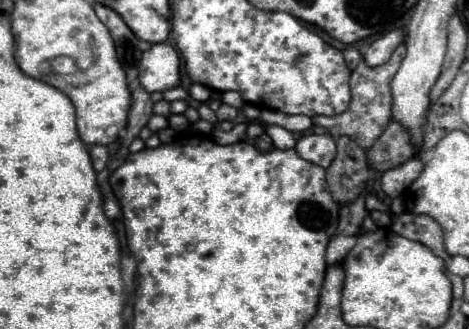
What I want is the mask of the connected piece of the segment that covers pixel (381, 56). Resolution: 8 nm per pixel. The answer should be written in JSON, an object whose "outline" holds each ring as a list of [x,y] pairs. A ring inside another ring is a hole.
{"outline":[[[393,29],[393,31],[389,31],[387,35],[383,35],[383,37],[379,37],[377,41],[373,41],[373,43],[369,45],[367,53],[365,53],[367,65],[377,67],[377,65],[385,63],[385,61],[391,57],[391,53],[395,51],[395,47],[403,41],[403,37],[405,37],[403,29]]]}

